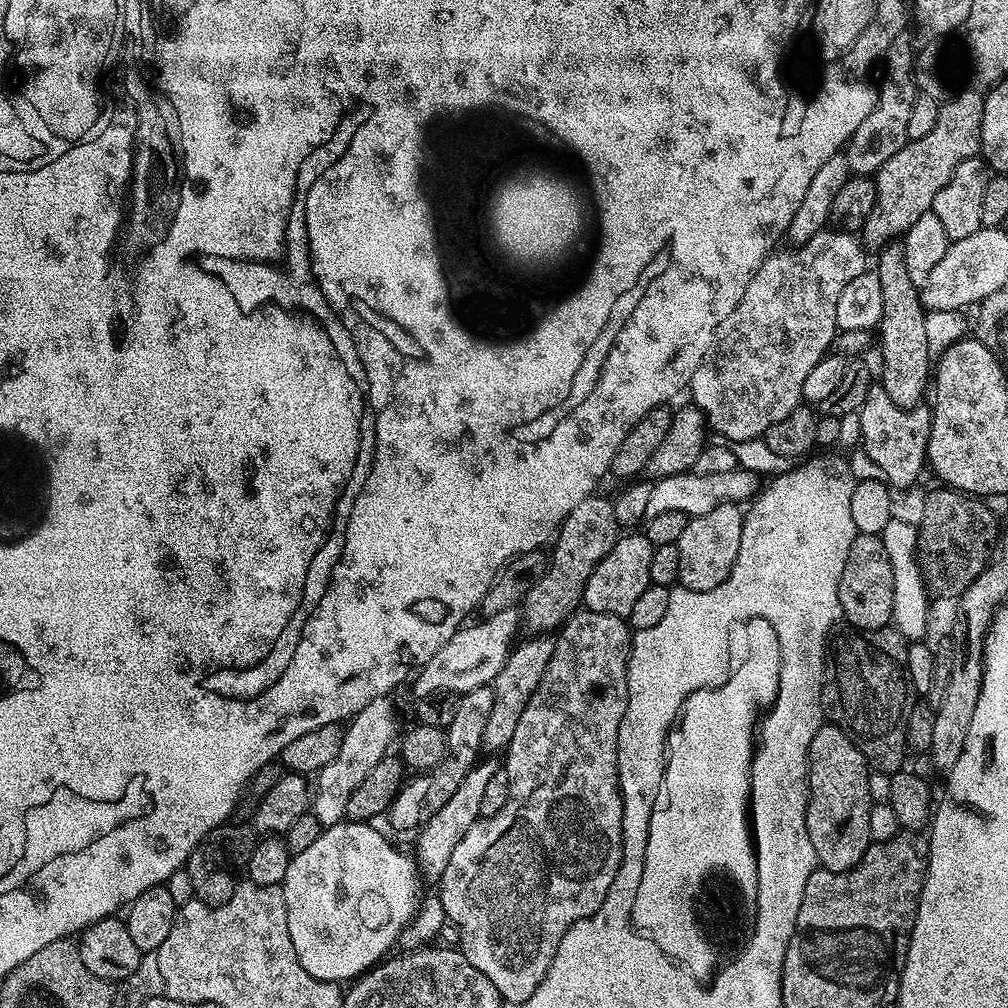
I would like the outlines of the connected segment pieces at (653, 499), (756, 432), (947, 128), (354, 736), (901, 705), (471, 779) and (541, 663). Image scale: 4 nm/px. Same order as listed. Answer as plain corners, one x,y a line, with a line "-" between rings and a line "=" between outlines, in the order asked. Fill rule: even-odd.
736,467
724,474
696,474
689,470
673,476
662,476
653,483
650,490
650,503
646,506
646,517
671,512
682,512
689,518
710,514
710,510
714,510
719,504
743,505
751,501
761,487
761,477
744,467
=
825,230
814,234
805,244
788,246
785,252
773,251
756,271
742,302
734,306
734,314
718,326
710,350
694,370
690,393
691,403
700,409
707,427
728,442
746,442
763,437
774,422
782,422
790,410
801,407
802,386
814,366
833,347
838,335
836,315
838,297
853,278
866,270
865,245
859,235
839,230
=
975,90
960,92
940,105
938,122
934,130
917,140
909,140
898,154
893,154
882,162
874,174
876,181
876,201
870,218
866,218
862,229
862,240
869,249
879,250
892,240
900,240
926,214
932,210
938,190
950,182
954,170
971,156
980,156
982,138
982,110
984,96
=
379,696
347,721
343,729
342,746
338,746
338,758
334,758
334,762
330,762
330,766
323,768
315,777
316,784
314,780
314,791
310,796
310,812
324,828
341,823
347,817
346,806
350,802
350,794
354,794
362,778
366,778
366,774
370,774
370,770
374,770
374,766
378,766
378,762
389,755
391,748
388,747
391,744
393,747
398,736
396,708
390,701
388,696
=
891,627
873,632
847,630
831,641
826,652
820,703
824,715
848,733
865,760
883,774
905,767
904,721
910,707
908,644
=
484,759
472,765
466,778
462,778
462,786
458,786
458,790
454,790
452,797
442,805
442,810
438,810
438,814
431,816
420,827
419,833
415,837
417,840
414,859
418,865
418,871
425,881
439,881
441,874
446,870
446,865
450,863
450,854
454,854
454,846
458,846
458,842
462,842
466,830
470,830
470,826
474,826
477,820
481,819
480,811
482,810
482,798
486,795
486,786
498,770
498,764
492,761
495,759
=
536,634
532,640
521,639
519,643
513,647
508,653
508,660
502,666
502,670
498,670
498,674
492,679
491,689
494,694
494,706
490,706
490,718
486,718
486,730
484,731
484,747
483,751
488,754
496,754
499,750
507,749
510,738
514,738
514,726
518,726
518,718
522,718
522,710
526,710
526,702
530,702
530,698
534,694
534,690
538,690
538,682
542,682
542,674
546,674
546,666
550,662
550,654
554,654
555,639
548,634

